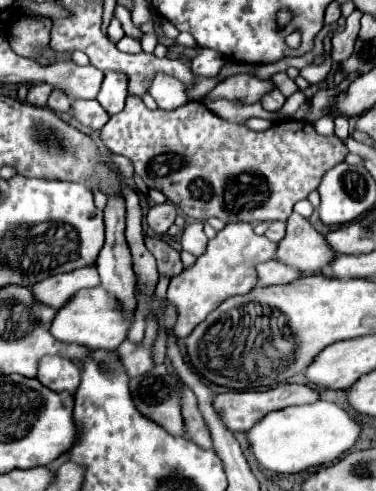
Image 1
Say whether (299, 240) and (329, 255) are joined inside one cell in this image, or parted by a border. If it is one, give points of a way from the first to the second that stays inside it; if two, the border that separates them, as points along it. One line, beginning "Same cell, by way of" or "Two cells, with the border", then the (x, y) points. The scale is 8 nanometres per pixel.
Same cell, by way of (311, 253)

